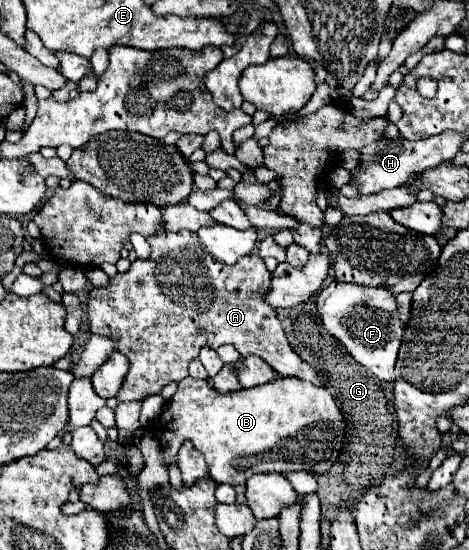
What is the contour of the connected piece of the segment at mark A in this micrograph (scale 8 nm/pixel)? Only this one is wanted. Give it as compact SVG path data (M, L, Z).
M164 231L160 235L148 237L148 243L152 247L152 257L148 261L136 259L126 273L118 273L110 279L108 289L92 289L88 301L90 331L96 335L116 337L116 349L130 359L130 371L116 395L118 401L140 401L146 395L160 393L168 383L188 377L188 365L198 357L204 343L210 343L212 347L230 343L240 351L240 355L258 355L282 377L298 377L318 387L324 385L324 379L316 373L316 369L310 363L302 361L290 347L276 311L262 301L264 291L268 291L270 287L272 275L268 273L260 257L246 255L242 259L242 265L218 263L208 257L208 253L200 247L196 233L190 231Z

